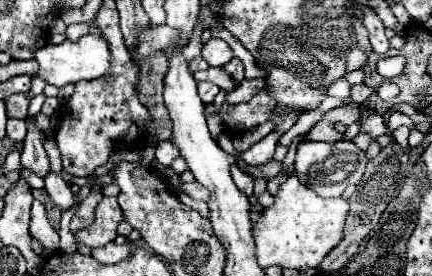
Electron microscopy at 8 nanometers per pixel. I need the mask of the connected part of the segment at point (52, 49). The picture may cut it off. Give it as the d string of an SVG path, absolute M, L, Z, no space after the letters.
M87 33L79 41L65 39L59 45L47 43L35 53L35 59L39 63L39 77L45 79L49 85L63 87L67 83L77 83L81 79L99 79L107 75L111 67L111 49L109 49L109 43L103 39L103 35Z

